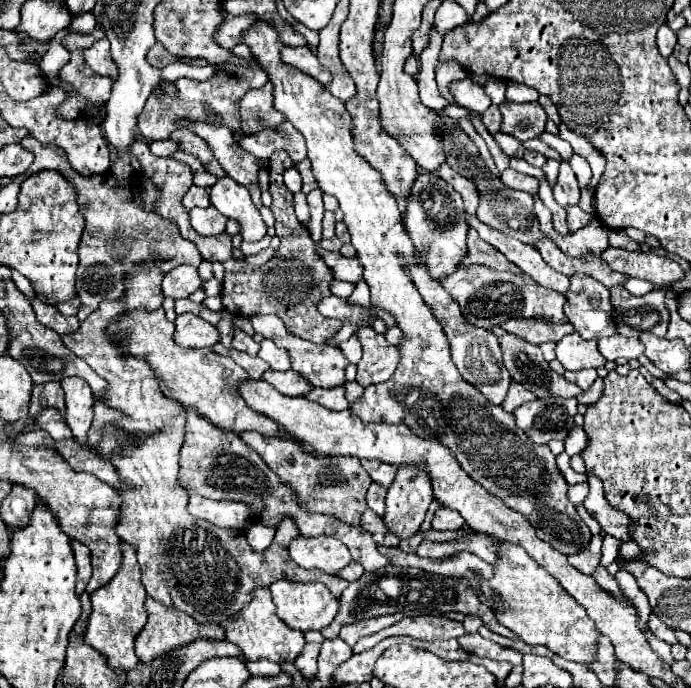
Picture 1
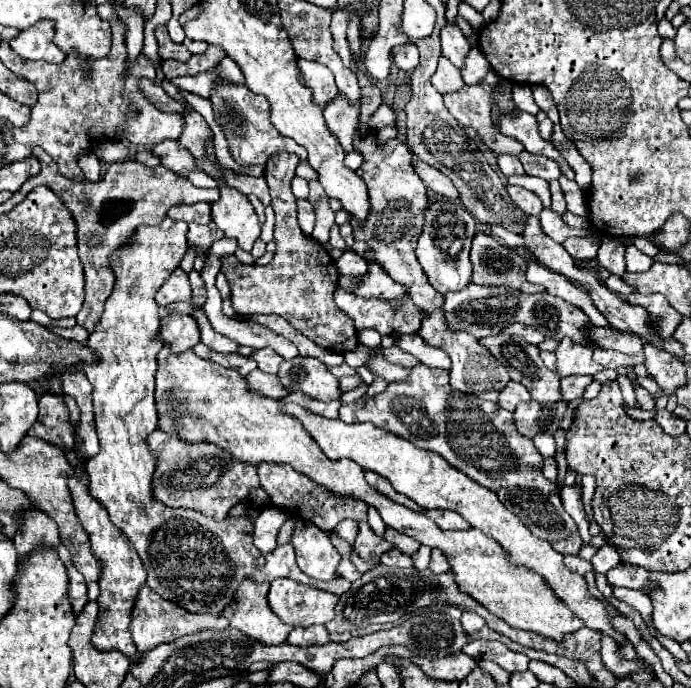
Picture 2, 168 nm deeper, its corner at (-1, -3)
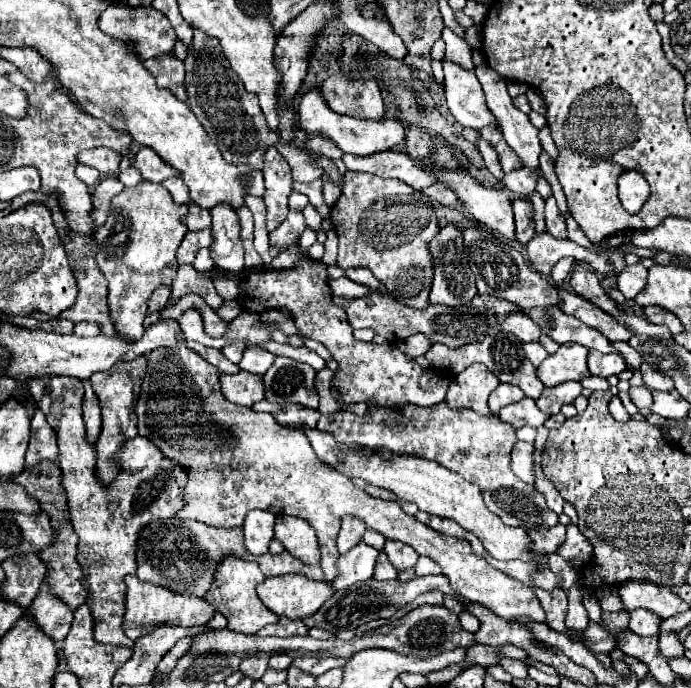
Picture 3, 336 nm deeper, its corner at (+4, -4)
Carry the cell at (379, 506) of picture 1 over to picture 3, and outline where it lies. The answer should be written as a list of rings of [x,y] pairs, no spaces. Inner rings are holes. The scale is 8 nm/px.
[[[368,530],[368,532],[364,534],[364,542],[366,542],[368,546],[376,548],[376,550],[382,550],[382,548],[384,548],[384,542],[386,542],[386,538],[384,538],[382,534],[376,534],[374,530]]]

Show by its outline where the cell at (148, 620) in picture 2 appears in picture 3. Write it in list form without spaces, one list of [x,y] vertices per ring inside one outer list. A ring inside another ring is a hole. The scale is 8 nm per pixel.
[[[126,576],[126,614],[124,614],[124,632],[130,640],[148,634],[152,626],[170,624],[170,626],[206,626],[214,616],[214,606],[206,598],[194,594],[178,594],[164,586],[142,582],[138,576]]]

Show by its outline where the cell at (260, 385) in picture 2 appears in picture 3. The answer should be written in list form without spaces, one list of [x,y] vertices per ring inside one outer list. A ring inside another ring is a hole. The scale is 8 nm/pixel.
[[[240,370],[240,374],[220,374],[222,394],[240,406],[252,406],[264,398],[264,382],[262,376],[248,374]]]

